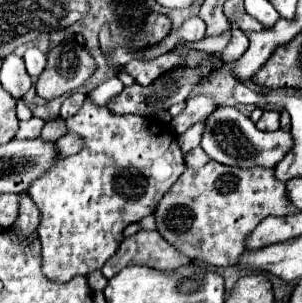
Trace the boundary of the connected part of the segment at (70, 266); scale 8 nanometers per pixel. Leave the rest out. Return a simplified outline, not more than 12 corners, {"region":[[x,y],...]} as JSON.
{"region":[[85,99],[29,189],[41,271],[101,269],[185,171],[177,135]]}

